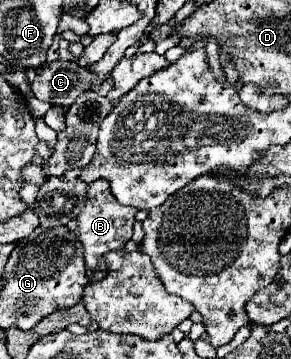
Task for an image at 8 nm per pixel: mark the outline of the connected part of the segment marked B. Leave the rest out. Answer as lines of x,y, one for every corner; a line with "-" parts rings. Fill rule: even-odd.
97,180
93,184
89,184
89,192
87,192
87,204
81,212
79,220
79,240
85,248
85,264
89,270
97,270
99,262
103,258
105,252
109,250
119,250
123,248
129,240
131,240
131,230
133,230
133,222
135,222
135,208
117,204
117,198
111,194
111,186
107,180

